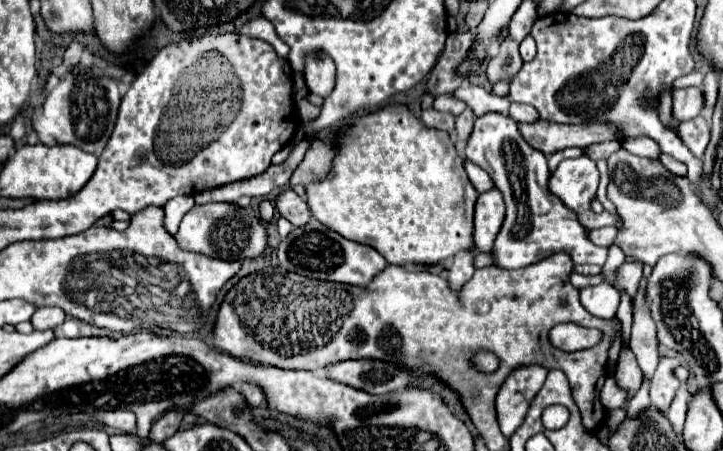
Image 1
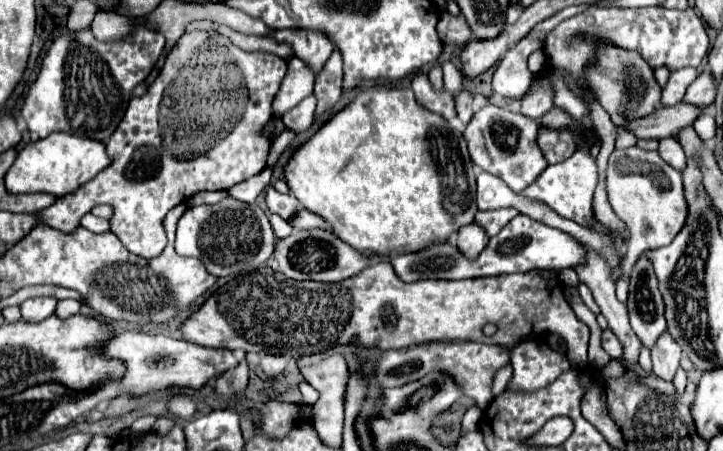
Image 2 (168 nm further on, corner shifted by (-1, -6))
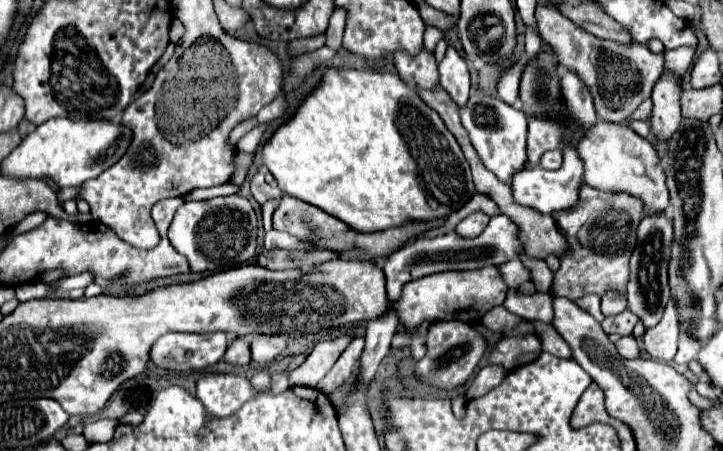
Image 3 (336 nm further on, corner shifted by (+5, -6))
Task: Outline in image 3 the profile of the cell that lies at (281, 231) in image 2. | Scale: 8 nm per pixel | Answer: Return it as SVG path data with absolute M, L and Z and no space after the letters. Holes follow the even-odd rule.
M272 199L262 205L262 227L264 227L264 231L272 229L272 213L274 213L274 209L276 209L276 201L272 201Z

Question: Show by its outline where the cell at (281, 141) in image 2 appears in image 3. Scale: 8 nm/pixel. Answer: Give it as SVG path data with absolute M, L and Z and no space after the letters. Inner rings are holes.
M238 152L235 156L235 171L229 182L236 185L242 185L253 160L253 153Z

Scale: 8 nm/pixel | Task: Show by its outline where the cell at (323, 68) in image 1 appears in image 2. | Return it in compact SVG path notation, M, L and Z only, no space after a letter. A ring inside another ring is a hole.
M280 29L274 33L274 39L278 43L290 45L294 55L308 63L314 75L318 75L324 69L326 61L334 51L330 41L326 41L322 33L310 33L306 29Z

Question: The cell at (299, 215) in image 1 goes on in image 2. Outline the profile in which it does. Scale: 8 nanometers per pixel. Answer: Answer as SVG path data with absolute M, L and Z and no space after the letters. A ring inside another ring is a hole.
M268 187L266 203L268 203L268 209L272 213L280 215L284 221L292 221L300 211L300 203L294 195L282 195L274 187Z

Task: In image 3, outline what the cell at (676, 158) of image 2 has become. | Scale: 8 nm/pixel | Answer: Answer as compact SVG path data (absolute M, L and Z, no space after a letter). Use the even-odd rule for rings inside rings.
M662 73L654 85L652 101L652 133L662 141L668 141L672 133L676 133L676 125L680 125L680 95L682 95L682 79L676 73Z

